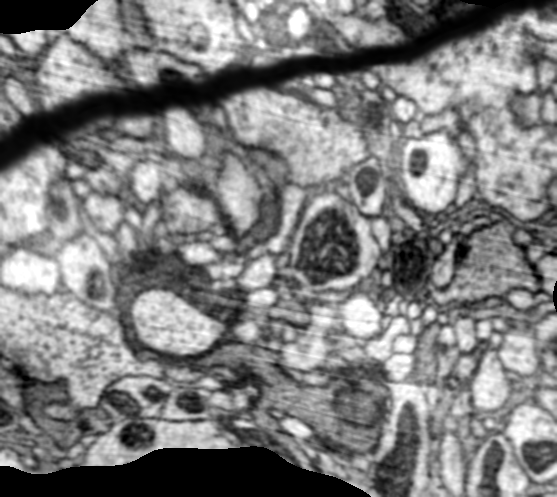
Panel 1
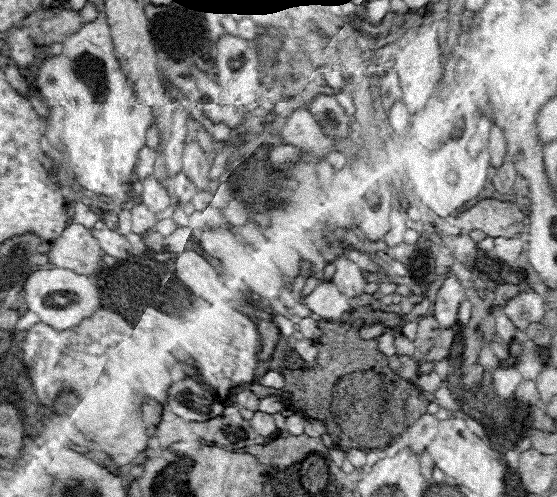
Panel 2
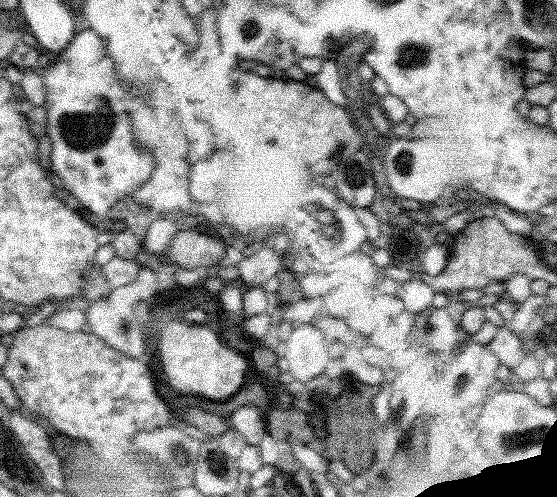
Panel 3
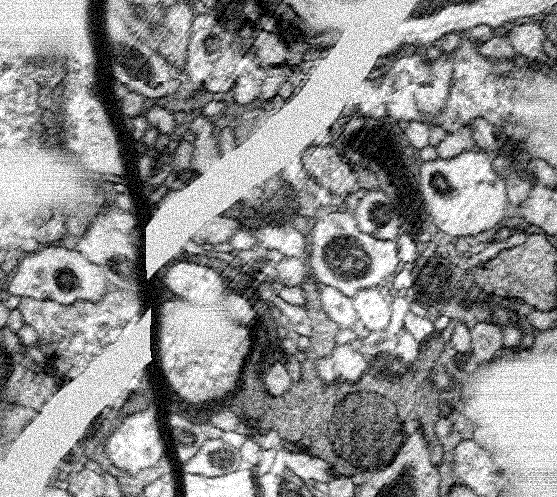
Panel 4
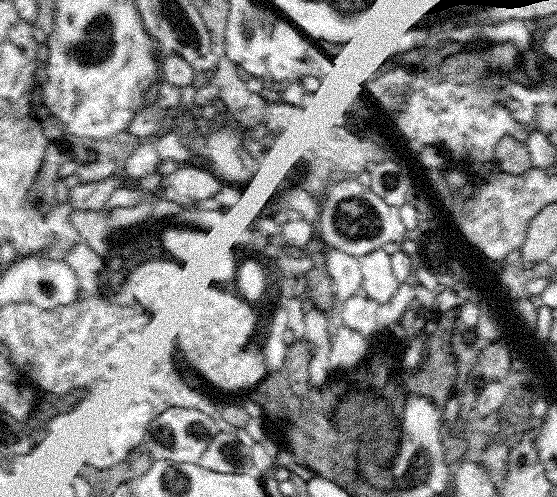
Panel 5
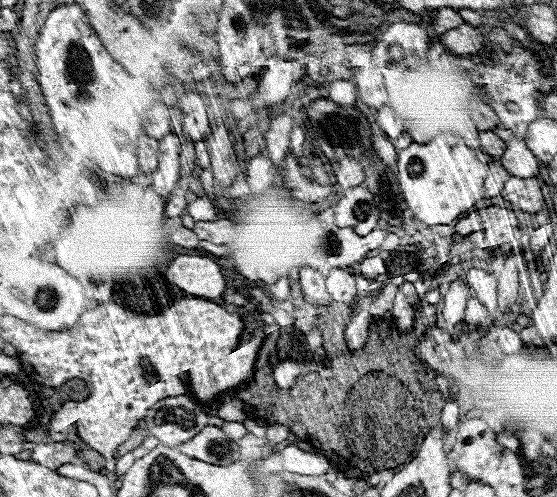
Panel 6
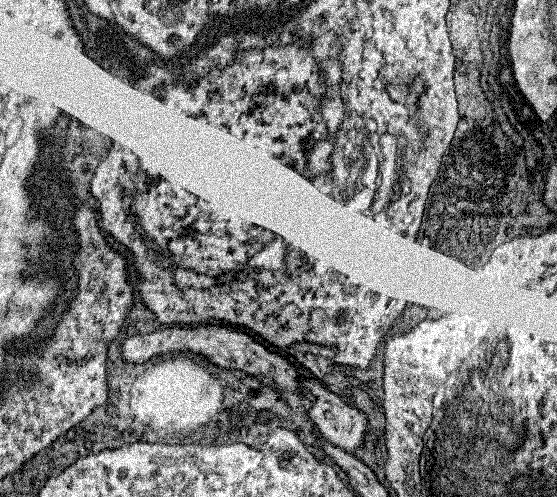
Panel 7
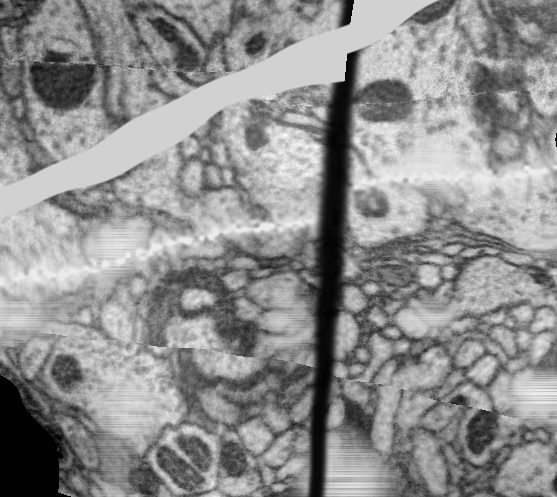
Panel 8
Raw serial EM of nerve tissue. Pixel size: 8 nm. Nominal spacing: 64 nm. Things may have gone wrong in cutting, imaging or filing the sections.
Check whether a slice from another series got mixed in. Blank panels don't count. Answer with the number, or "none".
7

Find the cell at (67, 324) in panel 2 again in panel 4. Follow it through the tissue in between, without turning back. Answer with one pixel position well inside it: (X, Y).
(58, 275)

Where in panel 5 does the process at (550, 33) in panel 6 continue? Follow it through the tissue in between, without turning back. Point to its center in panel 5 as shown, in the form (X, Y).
(556, 43)

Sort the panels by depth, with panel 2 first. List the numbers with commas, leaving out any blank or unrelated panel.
2, 6, 4, 5, 1, 3, 8

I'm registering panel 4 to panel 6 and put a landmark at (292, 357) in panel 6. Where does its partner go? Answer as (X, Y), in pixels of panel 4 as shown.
(280, 376)

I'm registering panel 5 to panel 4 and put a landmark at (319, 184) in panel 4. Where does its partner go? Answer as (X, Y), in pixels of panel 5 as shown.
(330, 156)

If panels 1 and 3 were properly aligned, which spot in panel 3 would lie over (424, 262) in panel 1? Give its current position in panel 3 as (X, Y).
(417, 244)

